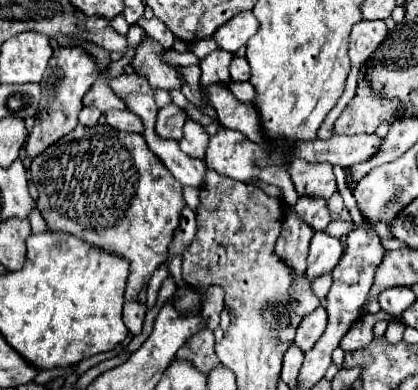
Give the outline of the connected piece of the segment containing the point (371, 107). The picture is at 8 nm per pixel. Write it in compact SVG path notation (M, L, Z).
M365 62L361 66L357 92L343 110L343 114L337 118L333 134L373 134L381 122L393 122L399 114L399 100L389 100L373 94L371 80L365 74L367 68L373 68L373 62Z

